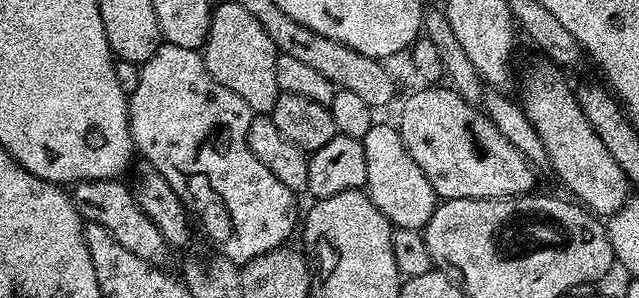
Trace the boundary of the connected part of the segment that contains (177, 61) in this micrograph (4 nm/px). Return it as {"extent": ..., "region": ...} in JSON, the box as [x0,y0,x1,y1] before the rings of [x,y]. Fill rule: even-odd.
{"extent":[128,43,299,266],"region":[[[162,43],[161,47],[155,50],[155,54],[151,54],[149,61],[140,65],[140,69],[139,86],[135,86],[135,90],[128,93],[129,129],[131,130],[134,149],[140,155],[141,152],[145,155],[142,156],[144,163],[155,166],[155,170],[159,170],[159,174],[163,174],[163,178],[167,178],[171,190],[175,190],[175,194],[181,196],[182,202],[195,217],[199,228],[199,223],[201,223],[202,230],[209,235],[208,243],[217,251],[222,252],[229,260],[236,262],[238,266],[249,260],[254,260],[257,256],[267,254],[272,248],[282,247],[288,241],[285,239],[292,234],[293,227],[296,224],[298,227],[299,224],[299,212],[297,216],[298,197],[291,190],[287,190],[287,186],[283,186],[283,182],[279,182],[279,178],[275,178],[275,174],[271,174],[271,170],[267,170],[267,166],[263,166],[263,162],[259,162],[259,158],[255,158],[255,154],[251,154],[251,150],[247,146],[247,130],[254,113],[250,112],[247,102],[243,102],[243,98],[239,98],[239,94],[227,90],[227,86],[219,86],[219,82],[215,82],[215,78],[211,78],[211,74],[207,70],[204,55],[191,48]]]}

